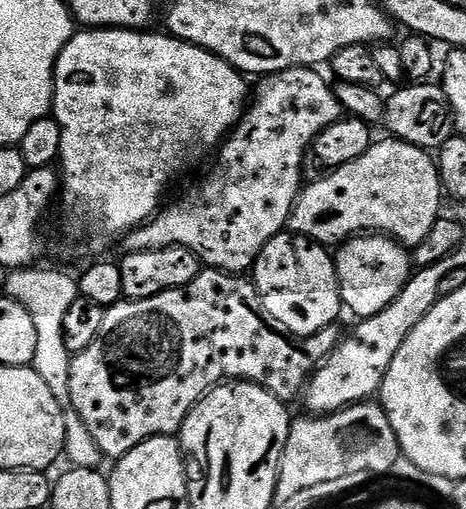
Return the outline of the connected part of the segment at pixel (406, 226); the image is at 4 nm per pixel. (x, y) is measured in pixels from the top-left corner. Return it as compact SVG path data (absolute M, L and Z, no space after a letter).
M394 137L386 138L380 143L379 140L372 142L370 149L361 153L357 161L349 161L349 165L334 168L316 183L308 182L300 190L299 200L291 210L290 230L324 245L342 245L360 233L382 233L402 243L407 249L413 249L425 241L429 229L433 229L435 222L441 218L439 202L445 199L436 160L422 147L409 145Z

